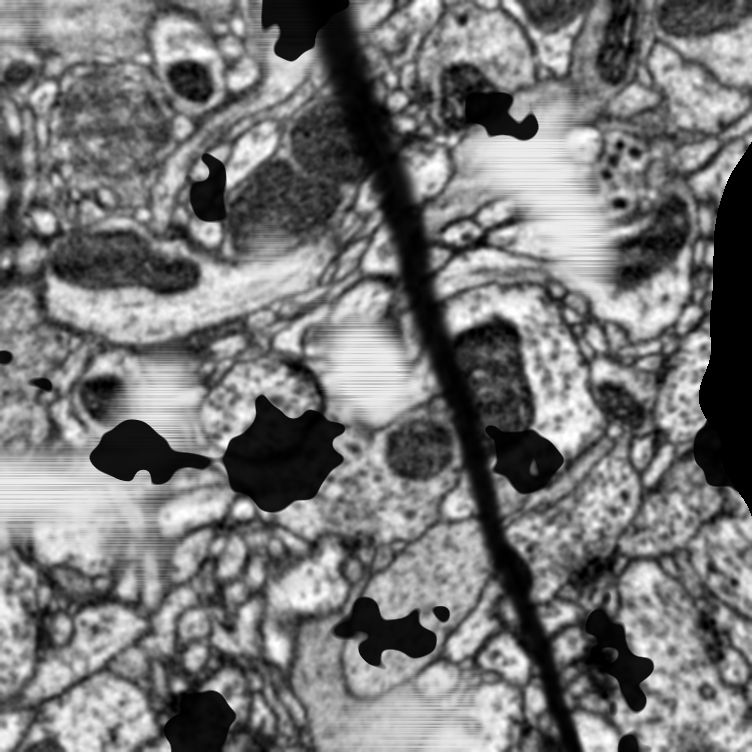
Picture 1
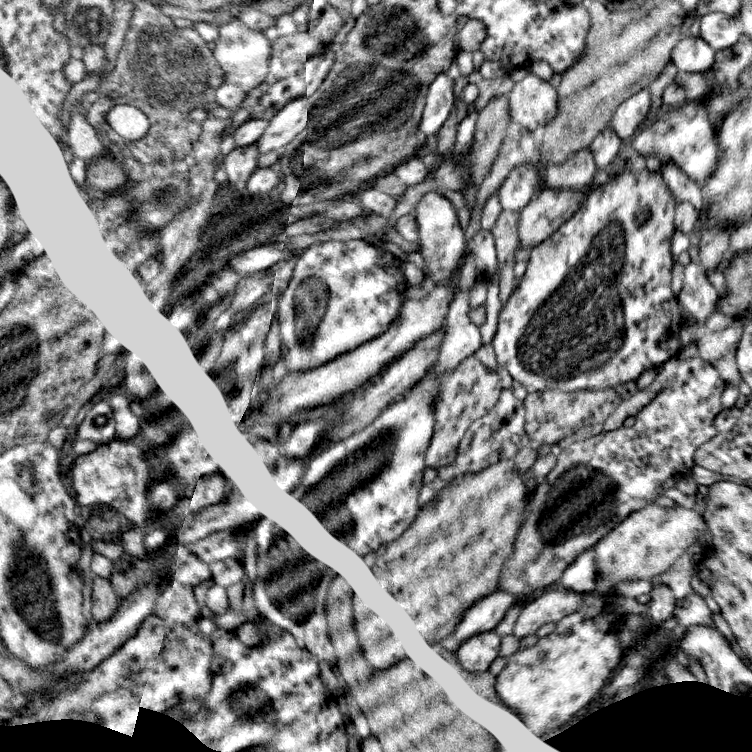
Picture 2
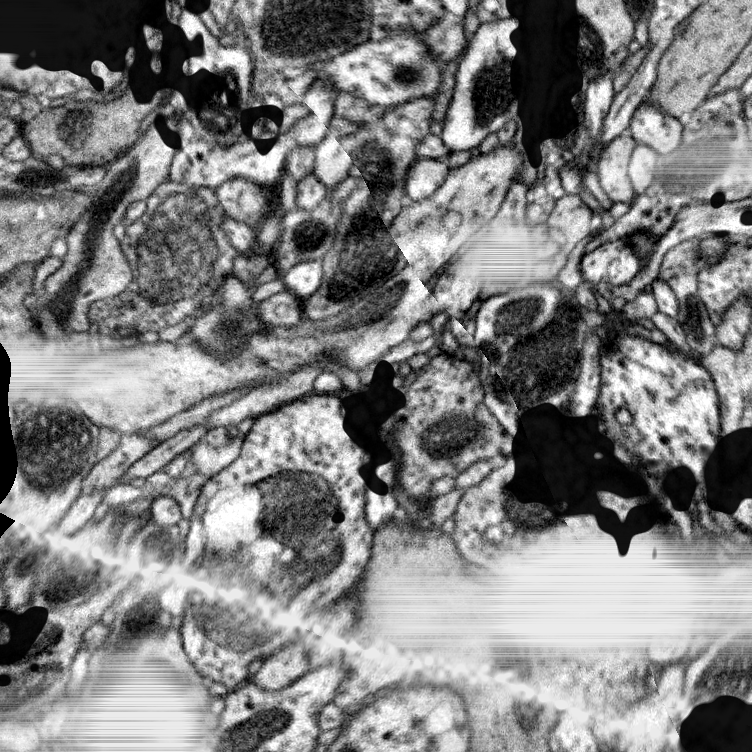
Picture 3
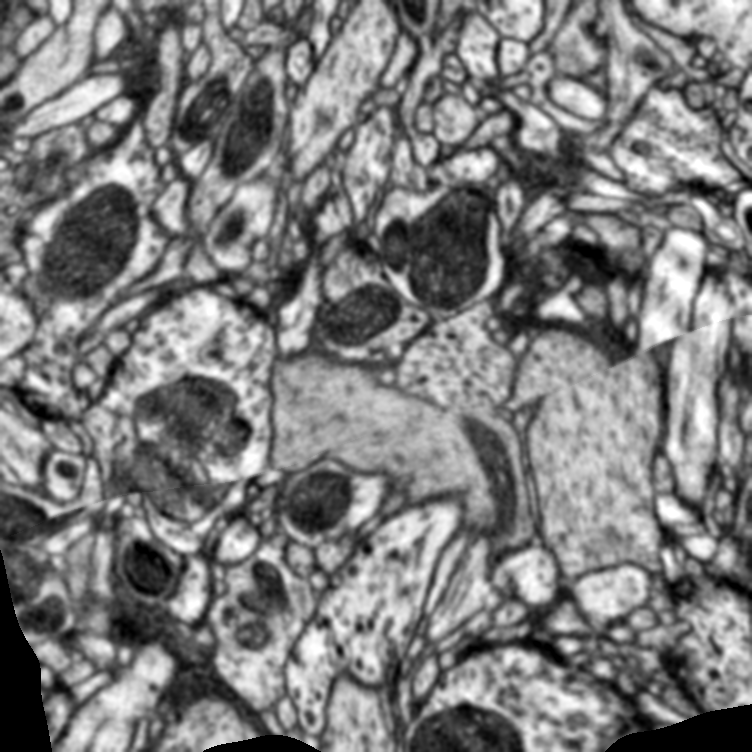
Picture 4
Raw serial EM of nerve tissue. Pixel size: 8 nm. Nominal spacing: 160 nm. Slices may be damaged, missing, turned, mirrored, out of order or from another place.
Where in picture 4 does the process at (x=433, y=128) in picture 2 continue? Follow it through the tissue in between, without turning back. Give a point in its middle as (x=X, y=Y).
(x=301, y=62)

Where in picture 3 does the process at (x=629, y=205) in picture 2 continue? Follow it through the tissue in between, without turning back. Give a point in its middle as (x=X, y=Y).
(x=672, y=403)

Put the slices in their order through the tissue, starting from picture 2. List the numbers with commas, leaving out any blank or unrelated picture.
2, 1, 3, 4

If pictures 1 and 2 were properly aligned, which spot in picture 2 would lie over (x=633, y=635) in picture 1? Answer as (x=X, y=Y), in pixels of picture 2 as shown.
(x=721, y=539)

